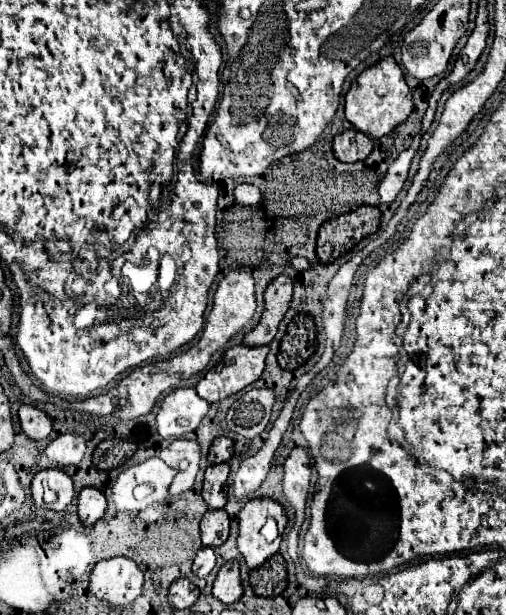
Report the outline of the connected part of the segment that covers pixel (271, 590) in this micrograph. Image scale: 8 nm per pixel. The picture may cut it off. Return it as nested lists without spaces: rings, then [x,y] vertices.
[[[274,554],[260,568],[252,570],[250,584],[258,596],[264,596],[264,598],[280,596],[288,586],[288,572],[286,572],[284,558],[280,554]]]

